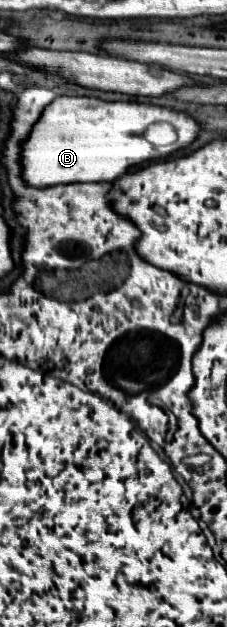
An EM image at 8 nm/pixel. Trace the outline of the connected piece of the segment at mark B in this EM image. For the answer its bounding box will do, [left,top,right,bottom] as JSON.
[23,96,201,186]

